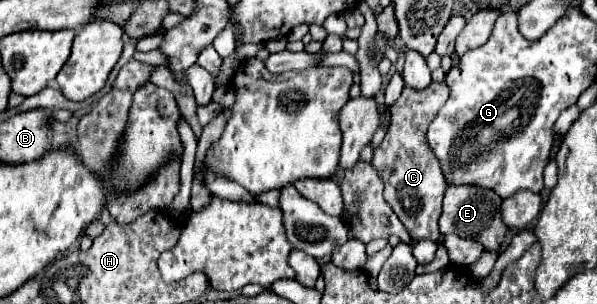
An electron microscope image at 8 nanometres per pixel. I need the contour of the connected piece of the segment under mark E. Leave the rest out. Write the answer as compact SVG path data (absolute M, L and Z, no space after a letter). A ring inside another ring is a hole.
M448 186L440 216L440 232L442 234L460 234L462 238L476 238L484 244L486 250L496 252L504 242L506 224L502 222L502 198L488 188L478 186Z

